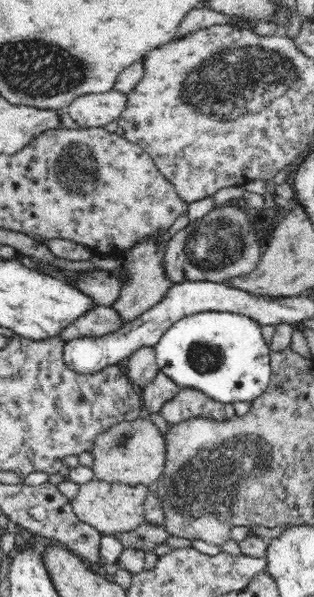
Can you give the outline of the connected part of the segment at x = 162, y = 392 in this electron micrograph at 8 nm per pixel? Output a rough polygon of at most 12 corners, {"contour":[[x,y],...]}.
{"contour":[[159,371],[140,389],[144,412],[159,413],[181,388]]}

